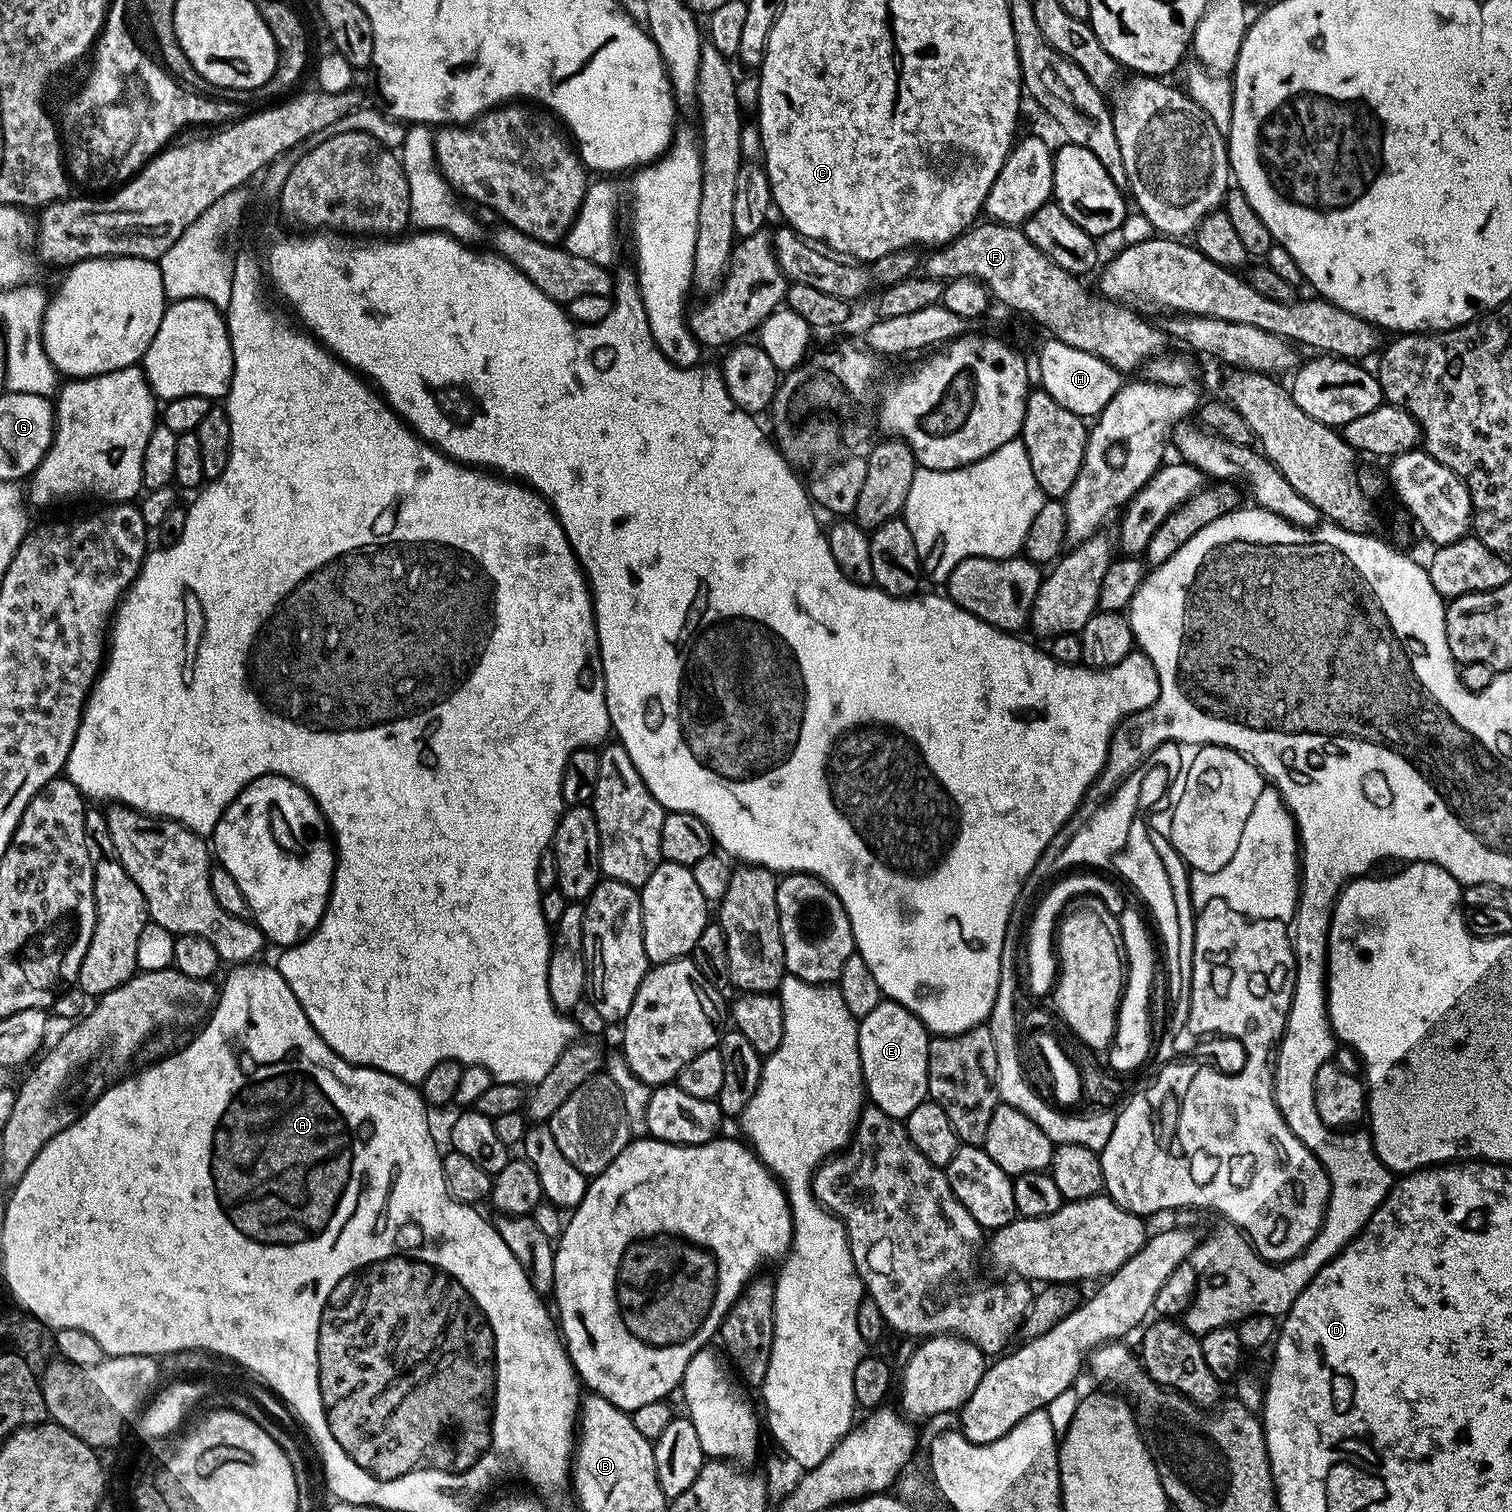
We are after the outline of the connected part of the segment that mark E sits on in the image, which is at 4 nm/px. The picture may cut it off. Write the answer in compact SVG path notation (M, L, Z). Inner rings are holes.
M887 998L881 999L870 1014L859 1017L858 1023L858 1054L867 1099L890 1118L907 1121L911 1112L928 1099L930 1033L906 1006Z

